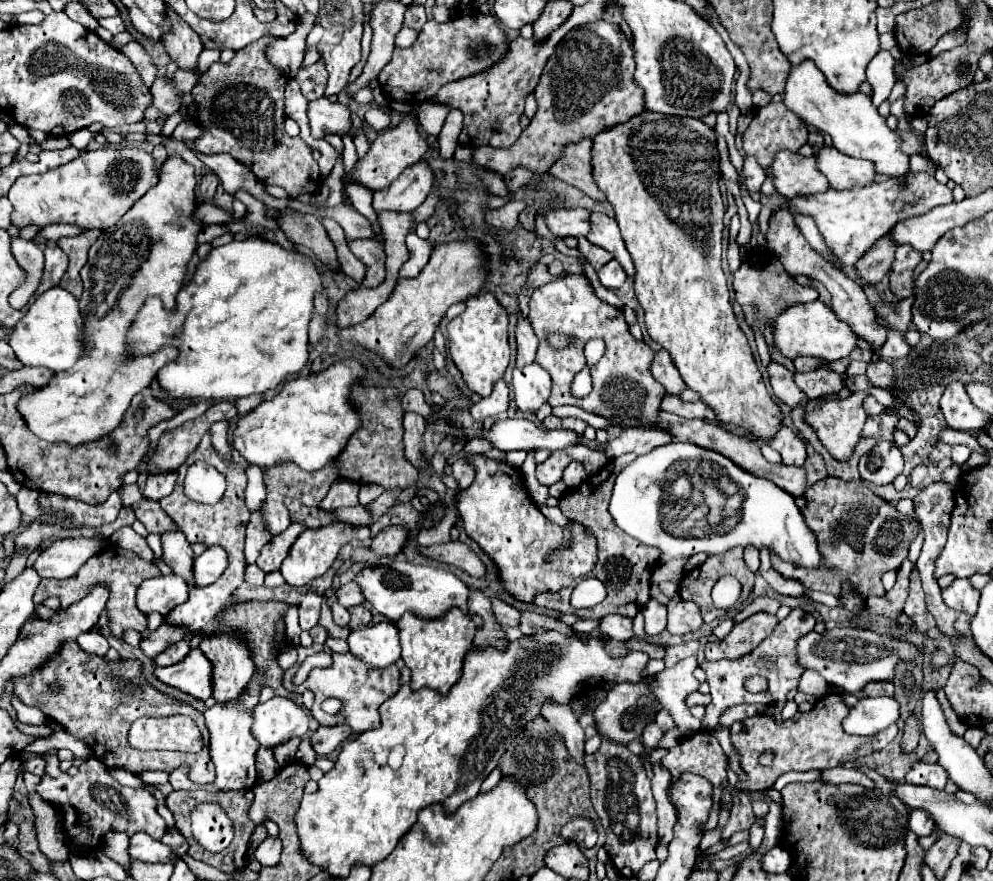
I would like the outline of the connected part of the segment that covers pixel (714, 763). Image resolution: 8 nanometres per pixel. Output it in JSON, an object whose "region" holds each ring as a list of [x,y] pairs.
{"region":[[[699,730],[697,734],[683,738],[675,748],[671,748],[663,756],[661,762],[671,772],[673,780],[677,780],[681,772],[693,772],[693,774],[707,778],[715,786],[715,808],[713,808],[713,814],[709,816],[709,822],[705,824],[707,830],[713,830],[717,826],[717,816],[721,810],[719,782],[723,778],[727,778],[725,754],[719,746],[717,738],[713,738],[713,734],[707,730]]]}

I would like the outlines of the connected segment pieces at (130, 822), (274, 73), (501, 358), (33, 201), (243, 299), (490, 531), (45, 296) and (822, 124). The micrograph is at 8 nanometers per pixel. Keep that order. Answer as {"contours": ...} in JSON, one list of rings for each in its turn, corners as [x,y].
{"contours":[[[[56,754],[47,755],[45,760],[45,774],[41,776],[37,792],[43,796],[43,800],[53,802],[63,812],[63,828],[69,836],[71,848],[95,850],[109,830],[125,832],[127,836],[133,836],[135,832],[147,832],[155,840],[161,840],[165,834],[165,820],[155,810],[157,800],[153,794],[121,786],[109,776],[109,770],[101,760],[83,762],[77,776],[61,772]]],[[[265,36],[259,42],[253,42],[247,48],[239,50],[231,62],[227,62],[227,64],[213,62],[205,70],[205,74],[201,76],[201,82],[193,88],[193,96],[199,102],[199,112],[197,112],[195,122],[201,124],[201,128],[205,130],[205,134],[199,140],[195,140],[195,146],[203,154],[219,154],[219,152],[231,154],[237,162],[251,168],[251,172],[263,184],[281,186],[287,190],[287,194],[291,198],[295,198],[299,194],[313,194],[315,188],[311,182],[317,174],[317,162],[311,156],[311,152],[313,152],[311,146],[307,146],[299,136],[289,138],[283,132],[283,122],[285,122],[283,90],[285,90],[287,78],[275,66],[269,66],[269,62],[265,58],[265,46],[271,40],[273,40],[273,36]]],[[[479,294],[467,300],[467,310],[449,322],[449,344],[447,352],[455,366],[459,368],[465,384],[479,396],[489,396],[493,382],[503,378],[503,372],[509,364],[509,342],[507,342],[507,312],[495,300],[493,294]]],[[[103,146],[93,152],[83,152],[73,162],[45,174],[17,178],[9,190],[13,204],[11,224],[19,228],[29,224],[75,224],[83,230],[105,230],[115,226],[123,214],[157,184],[157,178],[159,170],[153,170],[153,158],[143,150]]],[[[247,238],[213,248],[197,264],[193,278],[179,290],[175,308],[163,308],[159,296],[147,296],[141,310],[127,330],[127,354],[141,358],[155,354],[163,346],[175,346],[179,356],[157,372],[157,382],[171,398],[181,400],[227,400],[251,394],[263,394],[277,388],[283,378],[295,378],[309,358],[309,320],[313,314],[313,294],[323,288],[321,276],[311,258],[299,252],[287,252],[279,244]]],[[[473,454],[469,458],[473,458],[473,468],[477,470],[477,474],[473,484],[459,492],[457,510],[465,532],[493,560],[503,588],[515,600],[531,604],[537,594],[559,592],[561,588],[571,586],[575,578],[585,576],[589,570],[593,570],[593,566],[597,564],[593,538],[589,538],[589,534],[585,534],[585,530],[581,530],[581,526],[577,526],[575,522],[571,522],[573,546],[569,546],[565,554],[553,554],[553,562],[545,562],[545,554],[561,544],[563,530],[539,512],[525,488],[525,476],[521,468],[481,458],[479,454]]],[[[55,286],[43,292],[27,310],[25,318],[21,318],[11,328],[9,346],[13,348],[17,360],[23,366],[47,366],[55,372],[67,370],[81,358],[83,350],[83,322],[77,310],[77,298],[67,290]]],[[[805,62],[795,66],[787,78],[785,86],[785,104],[807,124],[823,130],[831,136],[833,146],[847,156],[871,160],[875,164],[875,172],[883,176],[891,176],[899,182],[905,182],[909,172],[909,156],[901,150],[901,134],[891,130],[885,124],[885,118],[877,112],[871,98],[857,92],[857,94],[837,94],[825,86],[825,78],[813,62]]]]}

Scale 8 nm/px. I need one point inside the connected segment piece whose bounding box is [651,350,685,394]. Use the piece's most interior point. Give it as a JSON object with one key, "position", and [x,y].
{"position":[664,371]}

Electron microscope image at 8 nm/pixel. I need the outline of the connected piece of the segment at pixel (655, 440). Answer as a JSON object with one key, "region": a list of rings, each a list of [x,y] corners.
{"region":[[[627,428],[619,434],[619,438],[611,440],[605,446],[605,456],[607,460],[615,460],[621,454],[627,452],[635,452],[635,454],[645,454],[651,452],[657,446],[669,444],[671,442],[671,434],[665,430],[641,430],[641,428]]]}

